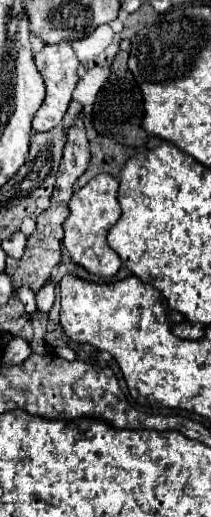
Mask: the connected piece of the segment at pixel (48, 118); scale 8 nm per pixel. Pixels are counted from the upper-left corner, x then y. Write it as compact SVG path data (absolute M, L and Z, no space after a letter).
M62 41L58 45L46 45L36 57L34 57L34 63L36 63L36 69L40 71L42 79L44 79L44 85L46 85L46 97L44 97L44 103L40 105L40 109L36 111L34 119L32 119L32 129L34 131L48 131L52 129L54 125L58 125L70 105L70 99L72 99L72 91L76 89L78 85L78 57L76 53L72 51L72 45Z

